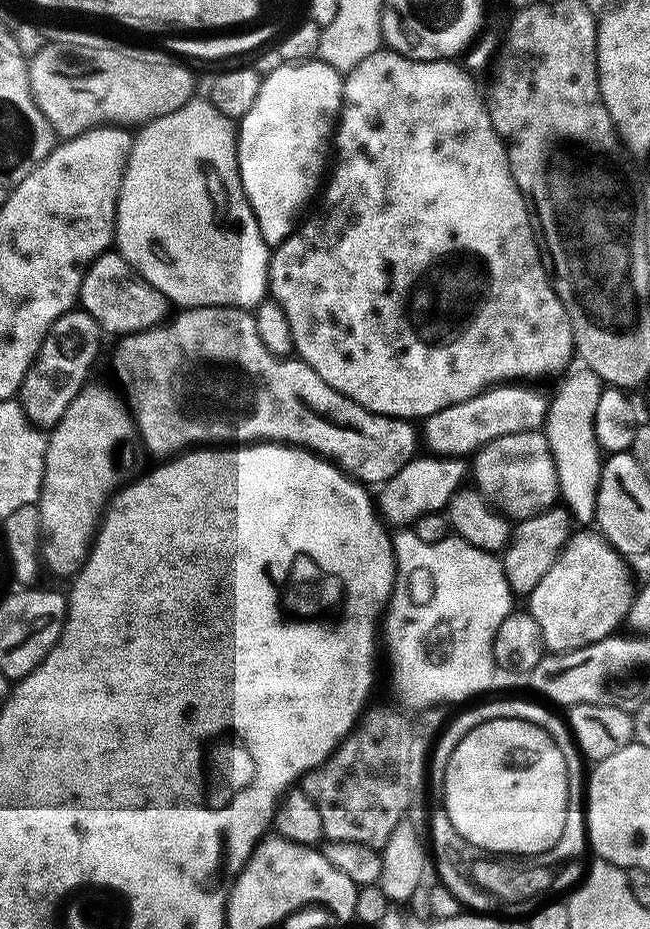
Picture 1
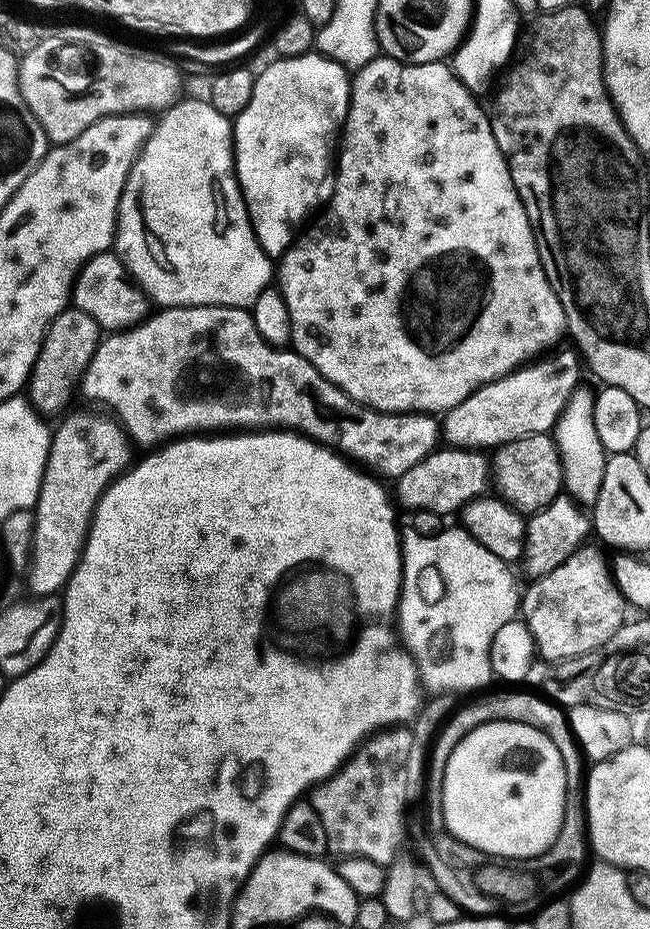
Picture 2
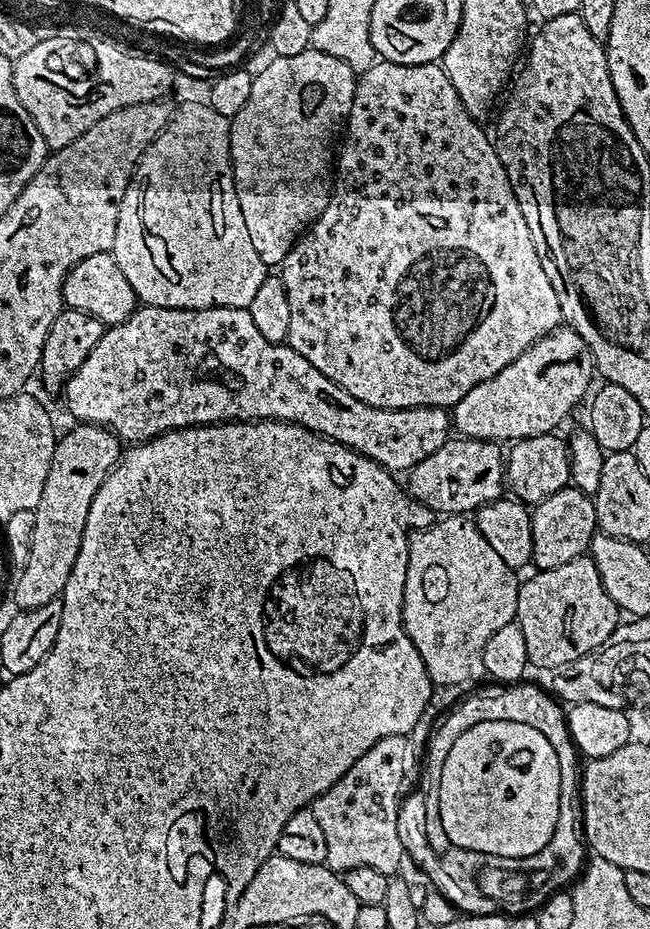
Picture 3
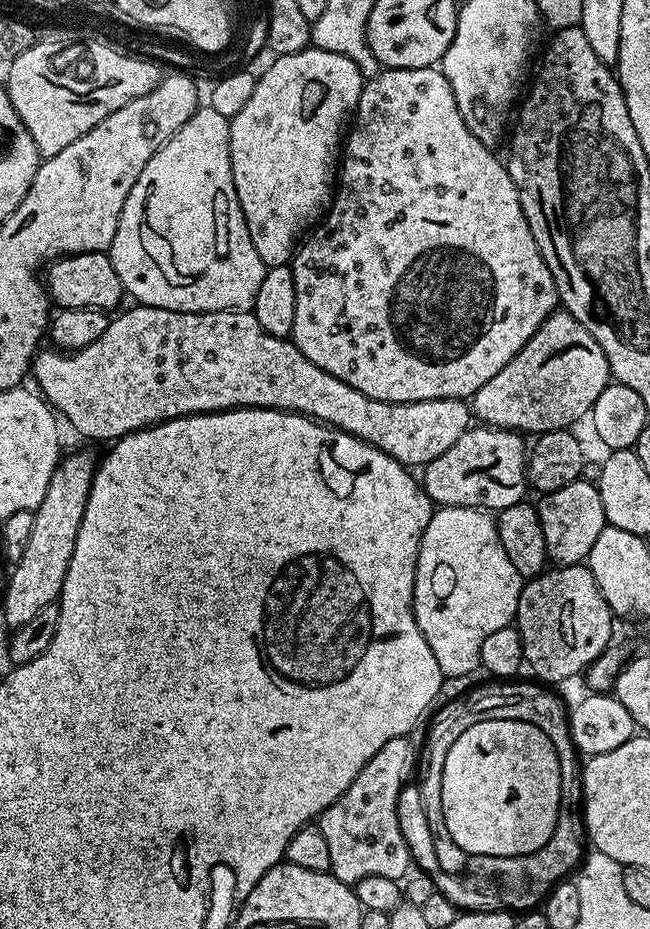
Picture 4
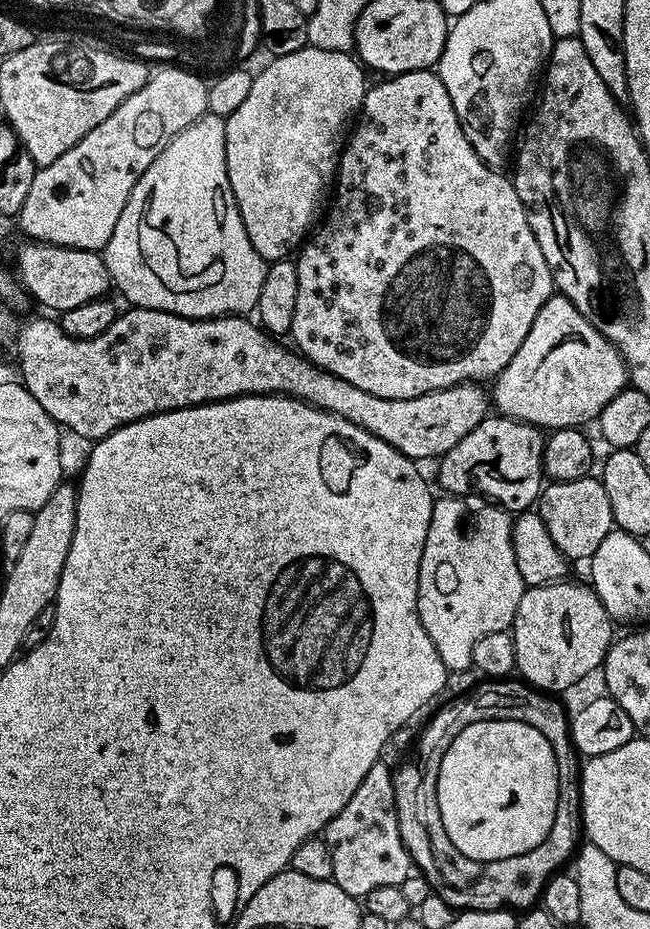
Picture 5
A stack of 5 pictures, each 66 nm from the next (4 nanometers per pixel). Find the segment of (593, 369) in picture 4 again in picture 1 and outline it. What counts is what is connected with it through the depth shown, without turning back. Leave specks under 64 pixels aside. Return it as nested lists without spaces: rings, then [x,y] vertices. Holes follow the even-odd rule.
[[[493,386],[466,402],[446,406],[423,421],[422,444],[437,458],[468,458],[502,434],[543,429],[549,401],[524,386]],[[469,455],[469,456],[468,456]]]

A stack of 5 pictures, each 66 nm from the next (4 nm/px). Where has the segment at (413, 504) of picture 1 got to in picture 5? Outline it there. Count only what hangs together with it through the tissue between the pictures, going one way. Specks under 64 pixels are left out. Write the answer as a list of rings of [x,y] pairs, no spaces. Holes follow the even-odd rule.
[[[489,414],[458,446],[445,456],[439,457],[440,484],[444,492],[458,497],[467,497],[467,492],[489,496],[489,501],[503,506],[513,514],[527,512],[540,499],[544,474],[544,442],[541,429],[508,416]]]

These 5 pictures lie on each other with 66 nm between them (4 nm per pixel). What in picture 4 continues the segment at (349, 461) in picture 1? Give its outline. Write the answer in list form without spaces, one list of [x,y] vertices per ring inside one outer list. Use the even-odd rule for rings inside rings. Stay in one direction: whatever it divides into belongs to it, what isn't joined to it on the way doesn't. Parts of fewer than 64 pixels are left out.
[[[145,304],[132,306],[129,312],[121,311],[121,316],[113,315],[106,326],[106,334],[98,338],[98,342],[90,342],[90,346],[75,349],[71,354],[64,350],[51,350],[52,352],[37,351],[30,369],[31,379],[36,379],[35,387],[39,389],[45,400],[61,417],[64,416],[72,423],[72,428],[76,432],[81,432],[88,440],[108,440],[115,442],[121,436],[128,436],[132,432],[141,432],[143,428],[153,428],[155,424],[165,424],[168,420],[173,420],[179,416],[201,416],[204,412],[228,412],[231,408],[277,408],[280,412],[298,412],[302,416],[310,416],[314,420],[319,420],[321,424],[327,424],[329,428],[339,428],[341,432],[350,434],[394,458],[398,463],[405,466],[423,466],[434,462],[438,454],[446,454],[458,438],[468,431],[473,423],[474,417],[469,405],[464,400],[423,400],[422,402],[406,402],[405,404],[391,404],[390,402],[378,402],[374,398],[366,398],[362,390],[354,390],[346,382],[334,378],[326,370],[314,366],[302,350],[293,344],[291,339],[266,334],[262,326],[258,326],[258,318],[251,310],[233,310],[231,312],[175,312],[174,310],[162,310],[161,308],[151,308]]]

